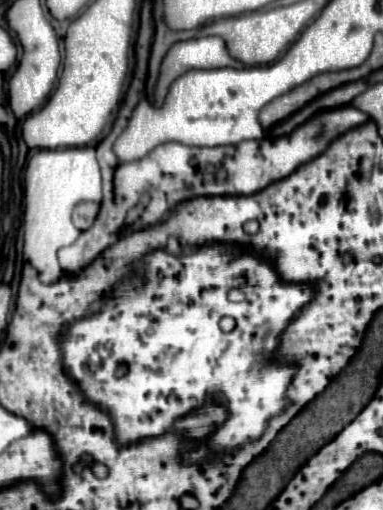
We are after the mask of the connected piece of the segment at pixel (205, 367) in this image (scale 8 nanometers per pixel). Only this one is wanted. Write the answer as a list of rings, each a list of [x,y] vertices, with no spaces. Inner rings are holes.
[[[214,243],[194,247],[186,257],[176,257],[164,249],[158,249],[146,255],[144,265],[136,269],[132,279],[114,289],[98,313],[72,323],[62,333],[60,347],[64,353],[64,369],[80,383],[88,401],[110,413],[116,439],[120,443],[162,435],[178,417],[184,417],[202,405],[208,393],[216,393],[216,401],[230,405],[230,417],[212,435],[208,443],[212,451],[206,449],[206,445],[200,445],[198,449],[186,453],[186,461],[202,463],[210,459],[212,453],[232,451],[258,439],[264,433],[268,419],[286,409],[286,389],[296,373],[296,367],[280,363],[270,365],[266,353],[278,347],[282,329],[312,297],[314,291],[310,285],[284,285],[268,259],[260,259],[248,251],[242,251],[240,255],[226,245]],[[232,289],[240,289],[246,299],[232,301],[228,297],[228,291]],[[226,315],[236,319],[236,327],[230,333],[224,333],[218,325]]]

